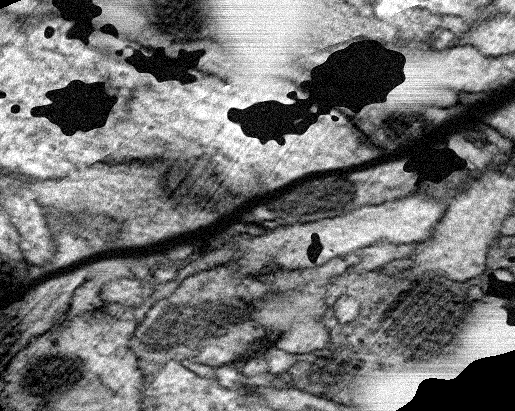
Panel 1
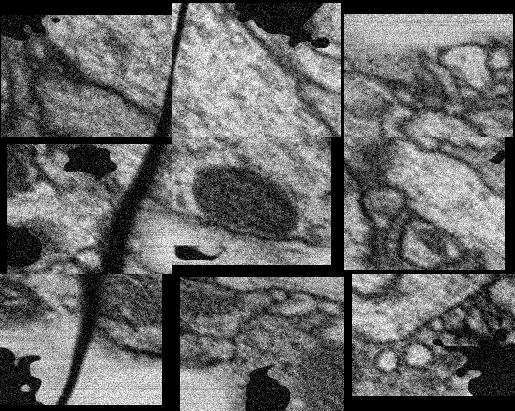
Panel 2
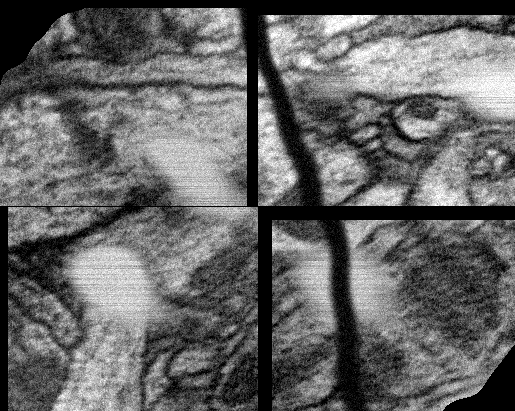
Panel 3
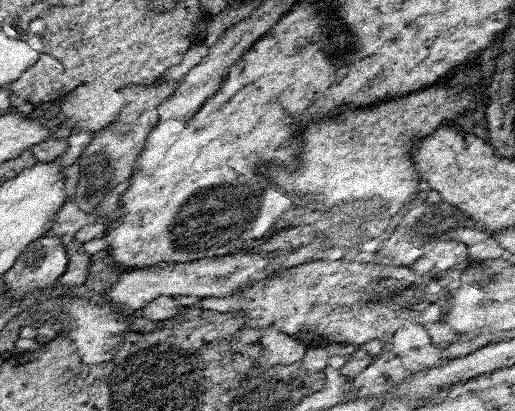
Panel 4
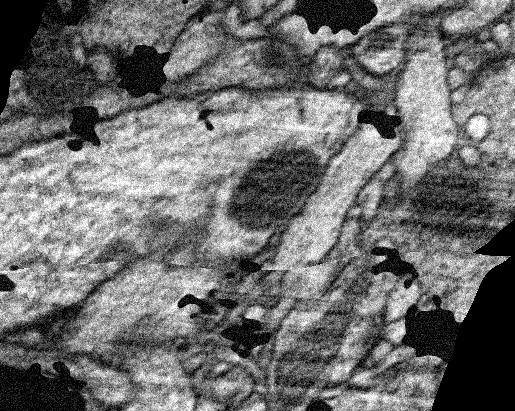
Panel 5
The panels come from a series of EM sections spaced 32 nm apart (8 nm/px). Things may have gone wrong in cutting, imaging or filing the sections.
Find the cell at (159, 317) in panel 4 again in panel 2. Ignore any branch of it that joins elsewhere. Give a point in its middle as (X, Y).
(298, 304)

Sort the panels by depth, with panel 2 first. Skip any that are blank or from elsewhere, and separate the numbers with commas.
2, 5, 1, 3, 4

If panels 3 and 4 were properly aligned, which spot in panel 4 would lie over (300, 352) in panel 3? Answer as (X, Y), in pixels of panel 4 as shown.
(341, 295)

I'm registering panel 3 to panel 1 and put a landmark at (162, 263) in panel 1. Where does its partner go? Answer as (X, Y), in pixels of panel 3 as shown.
(219, 322)

